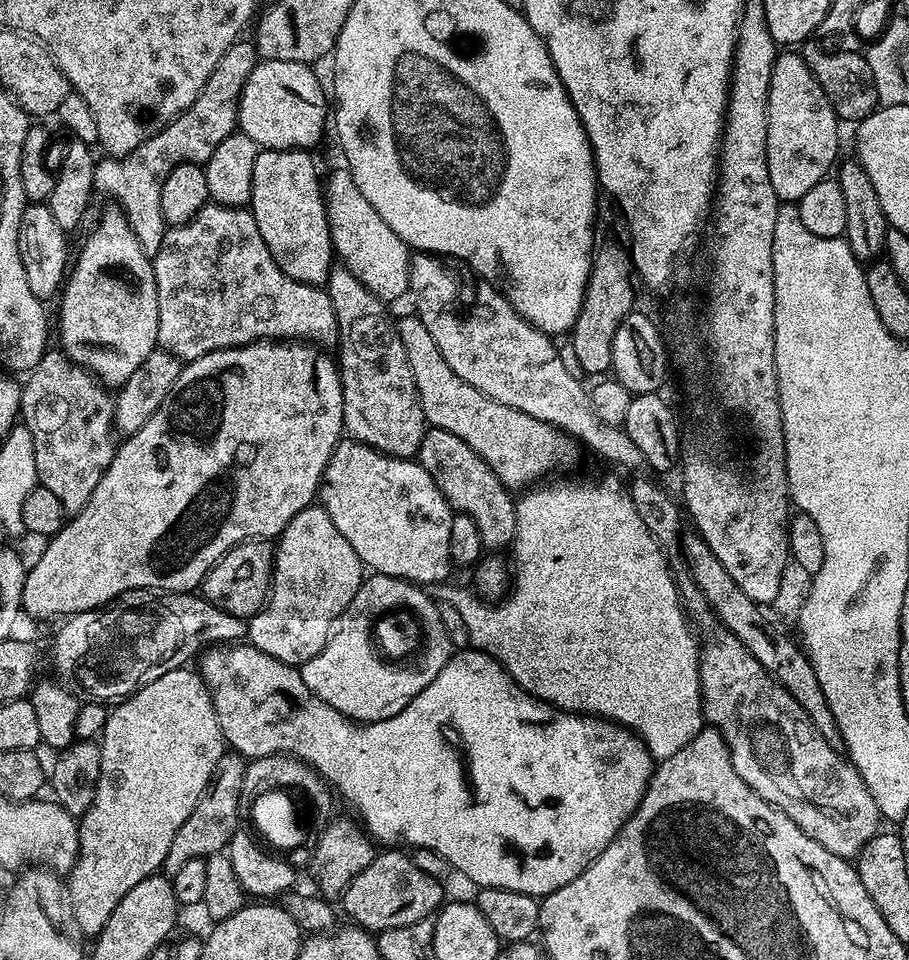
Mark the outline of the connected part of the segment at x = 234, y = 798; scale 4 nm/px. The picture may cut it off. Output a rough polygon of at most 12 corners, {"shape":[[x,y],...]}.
{"shape":[[226,752],[163,871],[223,851],[238,831],[245,759]]}

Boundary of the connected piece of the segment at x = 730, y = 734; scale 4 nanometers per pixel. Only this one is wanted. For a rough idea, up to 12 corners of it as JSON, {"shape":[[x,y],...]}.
{"shape":[[720,623],[700,697],[738,778],[830,854],[882,828],[855,766]]}

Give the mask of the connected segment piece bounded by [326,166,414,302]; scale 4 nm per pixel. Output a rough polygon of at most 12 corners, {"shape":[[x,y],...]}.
{"shape":[[347,167],[327,177],[339,263],[380,300],[414,280],[407,242]]}

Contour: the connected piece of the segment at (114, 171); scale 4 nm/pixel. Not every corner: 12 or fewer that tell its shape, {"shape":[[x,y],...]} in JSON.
{"shape":[[241,38],[203,92],[133,152],[96,166],[148,256],[166,225],[174,166],[207,164],[237,131],[258,63]]}

